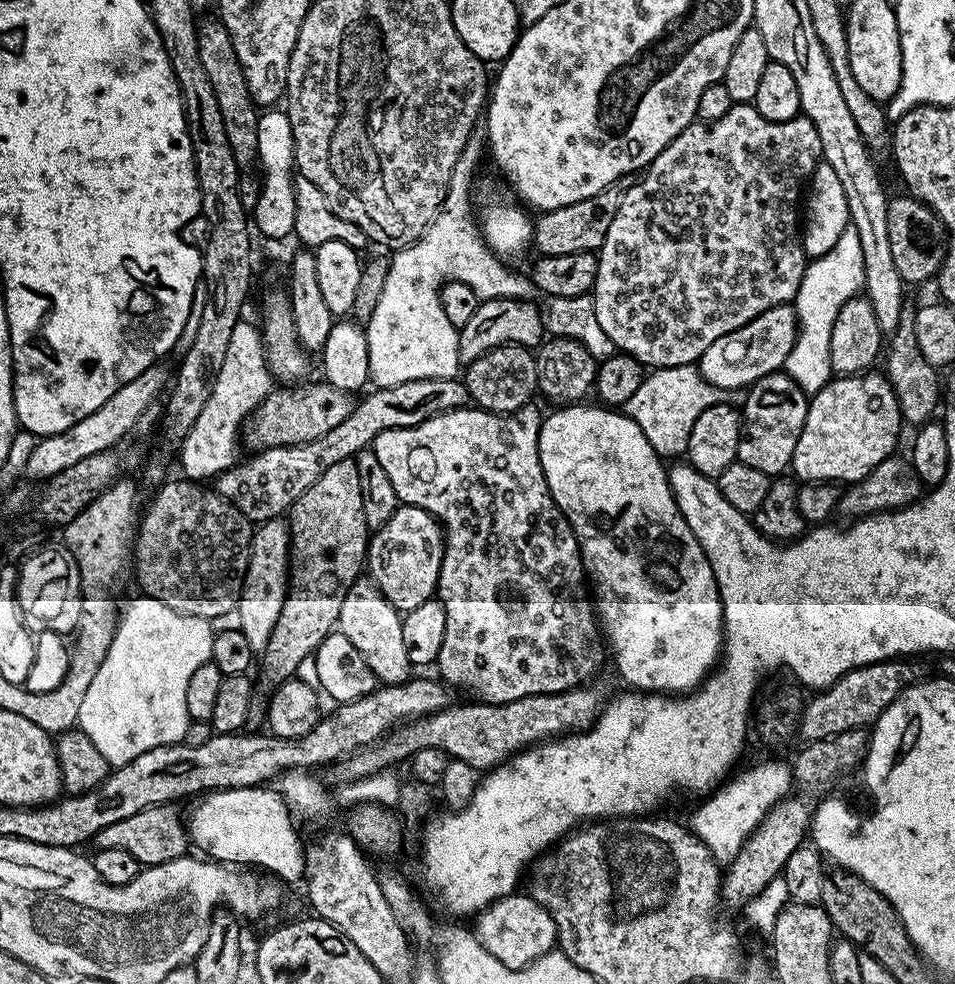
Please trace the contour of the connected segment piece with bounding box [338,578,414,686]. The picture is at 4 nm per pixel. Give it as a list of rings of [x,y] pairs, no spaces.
[[[361,578],[346,594],[338,631],[354,642],[358,654],[366,658],[366,666],[376,675],[381,685],[404,684],[413,675],[414,666],[406,658],[406,645],[402,639],[402,616],[382,595],[371,579]]]

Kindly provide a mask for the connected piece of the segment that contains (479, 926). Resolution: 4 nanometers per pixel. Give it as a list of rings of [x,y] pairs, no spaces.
[[[520,895],[503,896],[482,909],[474,920],[474,935],[480,945],[494,954],[494,958],[498,958],[502,966],[511,968],[525,968],[527,964],[533,964],[547,952],[553,951],[558,944],[554,918],[550,918],[548,911],[532,899],[531,895]]]

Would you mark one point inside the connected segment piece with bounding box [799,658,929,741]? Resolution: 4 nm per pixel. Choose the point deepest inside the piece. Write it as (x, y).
(858, 698)

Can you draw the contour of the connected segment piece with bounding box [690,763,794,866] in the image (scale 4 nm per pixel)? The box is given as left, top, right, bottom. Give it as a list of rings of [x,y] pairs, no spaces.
[[[785,763],[758,766],[742,775],[740,780],[727,784],[713,791],[705,799],[709,799],[705,804],[700,804],[693,810],[692,824],[690,823],[691,832],[705,844],[716,863],[721,866],[727,866],[738,854],[738,850],[742,850],[742,846],[748,841],[752,831],[764,821],[768,811],[789,795],[794,781],[791,767]]]

